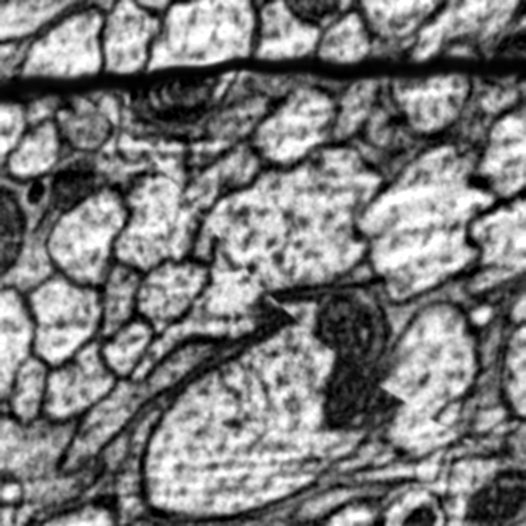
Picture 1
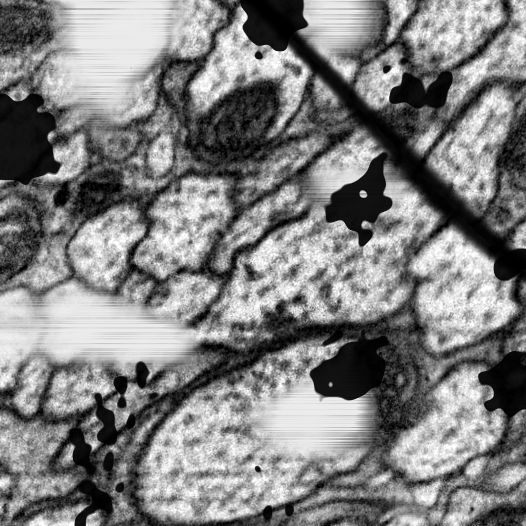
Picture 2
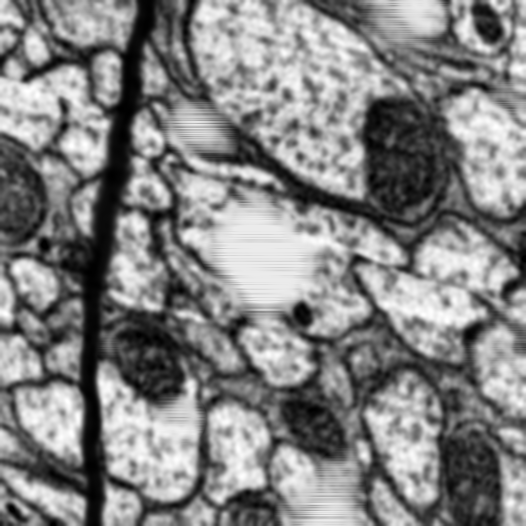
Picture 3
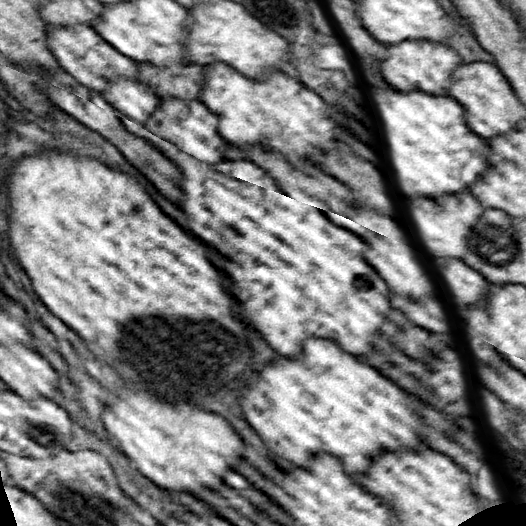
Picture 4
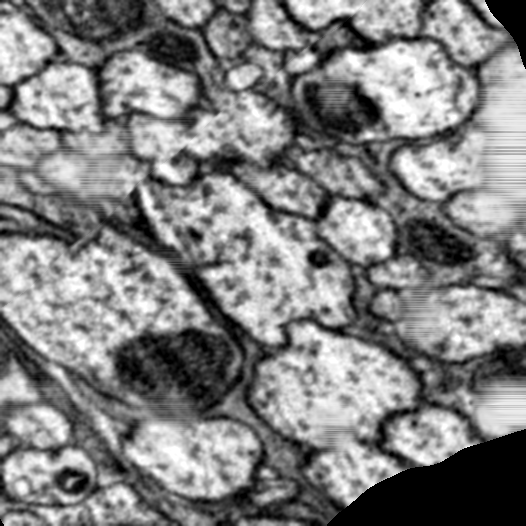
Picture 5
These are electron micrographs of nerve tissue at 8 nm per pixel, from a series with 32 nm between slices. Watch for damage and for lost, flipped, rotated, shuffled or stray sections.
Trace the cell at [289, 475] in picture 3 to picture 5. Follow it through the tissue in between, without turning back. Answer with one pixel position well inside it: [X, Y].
[481, 214]

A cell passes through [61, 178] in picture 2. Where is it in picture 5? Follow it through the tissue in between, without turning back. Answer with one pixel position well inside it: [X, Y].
[190, 7]

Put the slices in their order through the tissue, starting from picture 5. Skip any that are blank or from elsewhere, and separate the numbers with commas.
5, 4, 3, 1, 2

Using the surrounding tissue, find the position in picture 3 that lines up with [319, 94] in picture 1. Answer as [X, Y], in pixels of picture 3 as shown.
[292, 379]

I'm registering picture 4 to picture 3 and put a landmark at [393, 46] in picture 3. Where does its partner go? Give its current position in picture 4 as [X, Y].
[57, 339]

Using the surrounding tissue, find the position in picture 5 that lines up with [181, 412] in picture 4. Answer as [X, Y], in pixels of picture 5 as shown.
[191, 422]

